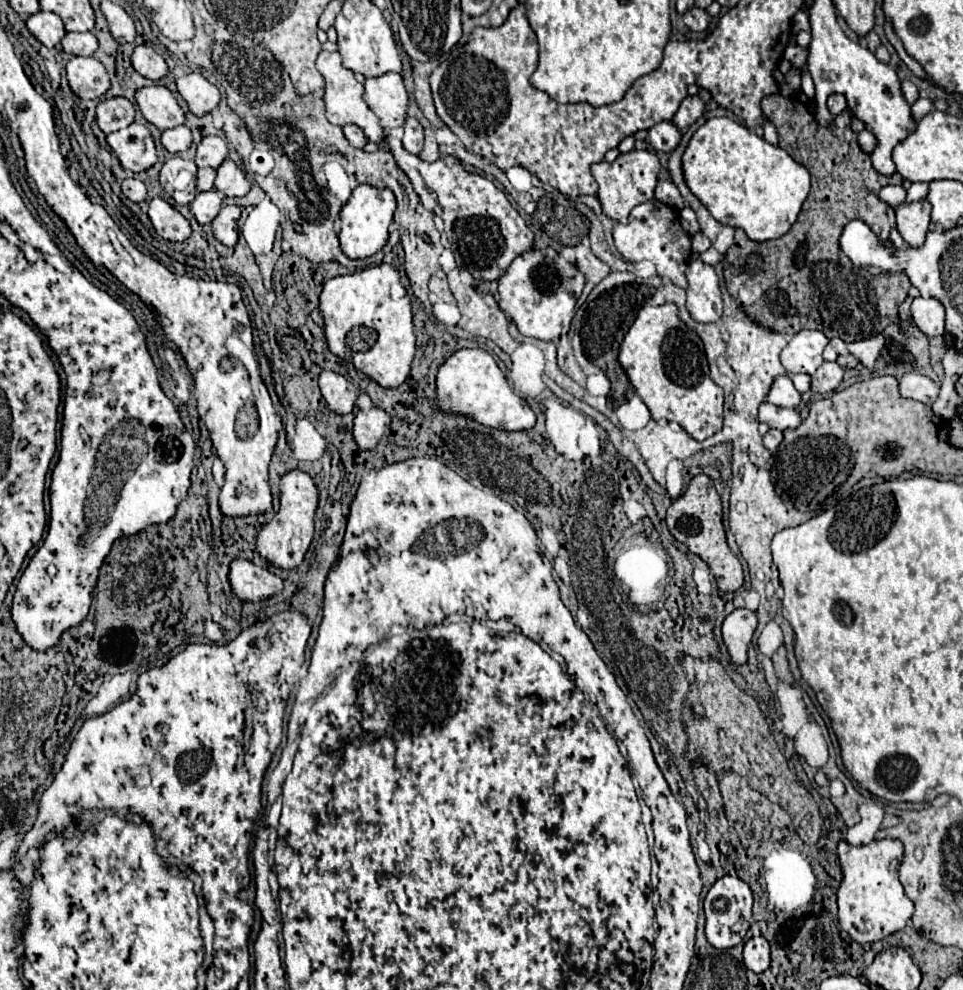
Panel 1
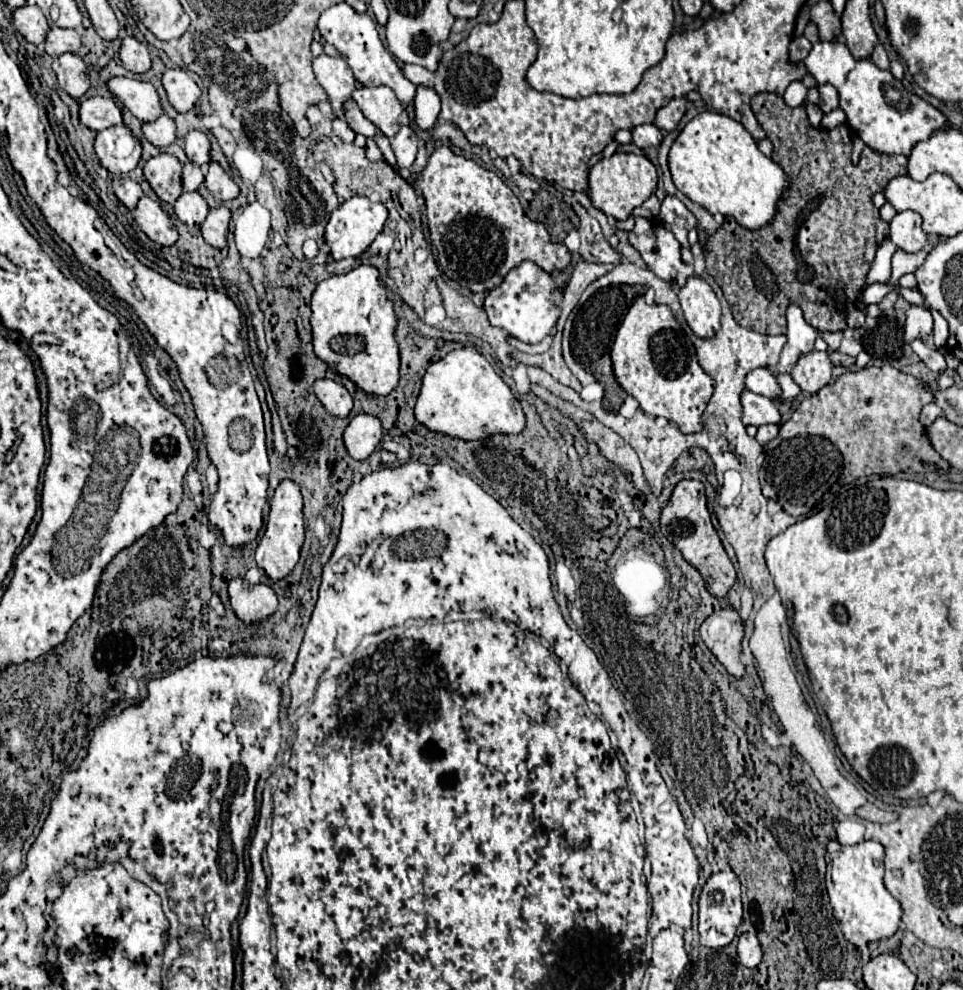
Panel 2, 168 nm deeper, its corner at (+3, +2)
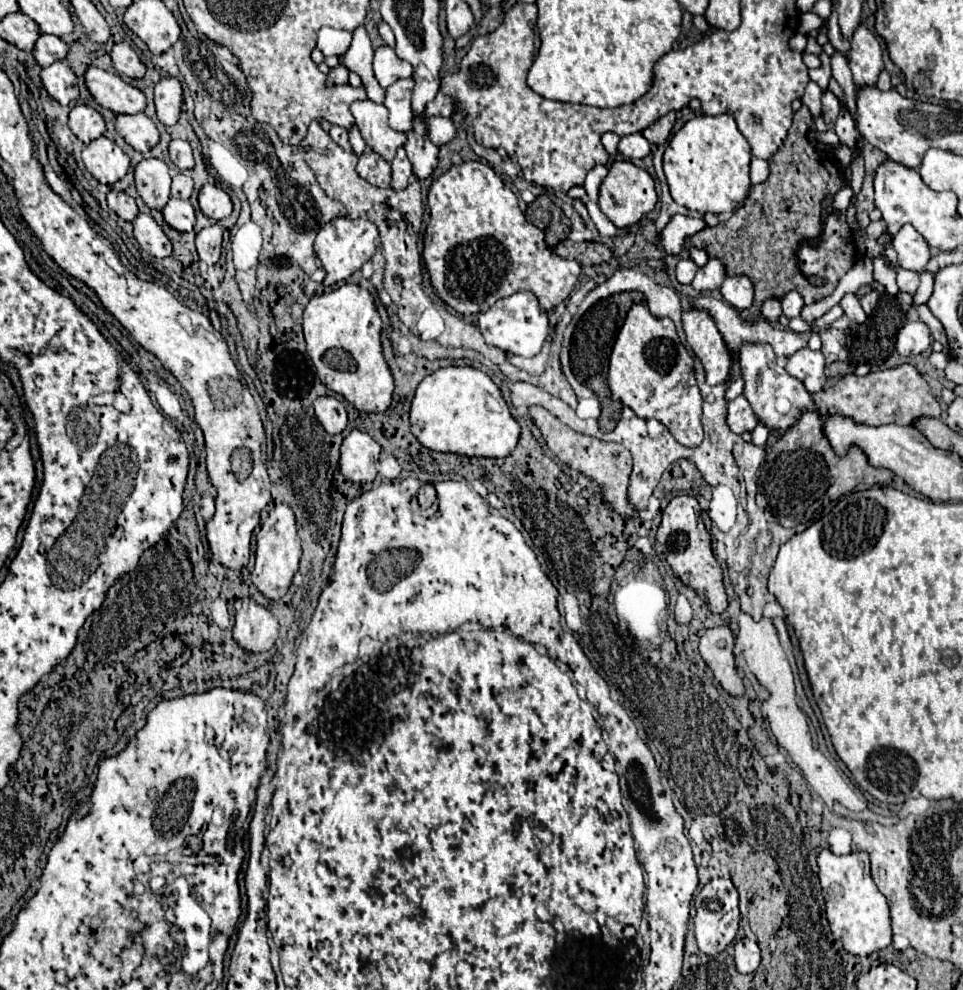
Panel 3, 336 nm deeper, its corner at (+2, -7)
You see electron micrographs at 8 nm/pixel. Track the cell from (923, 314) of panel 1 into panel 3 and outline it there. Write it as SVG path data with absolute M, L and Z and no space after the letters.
M906 322L898 332L896 350L900 356L918 356L930 348L930 330L924 322Z

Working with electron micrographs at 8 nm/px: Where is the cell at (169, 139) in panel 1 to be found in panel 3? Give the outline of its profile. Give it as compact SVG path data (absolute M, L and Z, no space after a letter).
M116 114L116 128L120 132L120 136L138 152L148 152L152 150L158 140L160 140L160 132L156 128L156 124L144 114L134 114L134 116L126 116L126 114Z

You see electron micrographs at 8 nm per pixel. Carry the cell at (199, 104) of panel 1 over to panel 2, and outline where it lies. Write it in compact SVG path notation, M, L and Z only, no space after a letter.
M179 67L177 69L167 69L163 73L161 83L163 83L165 91L167 91L169 103L179 113L187 113L197 103L197 99L201 95L201 89L197 87L197 83L189 75L189 71L183 71Z

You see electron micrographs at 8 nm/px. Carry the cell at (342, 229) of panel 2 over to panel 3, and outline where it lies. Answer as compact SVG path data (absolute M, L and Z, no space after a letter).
M334 218L328 222L316 236L314 250L318 258L322 260L322 266L326 270L324 284L332 286L336 282L346 280L352 272L360 270L366 260L370 260L376 254L376 238L378 238L378 228L374 222L364 220L364 218Z

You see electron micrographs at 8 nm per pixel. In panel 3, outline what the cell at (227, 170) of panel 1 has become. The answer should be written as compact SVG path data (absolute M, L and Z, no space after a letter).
M216 184L202 186L202 190L198 194L198 204L200 204L200 210L214 220L220 220L220 218L226 218L232 214L230 196Z

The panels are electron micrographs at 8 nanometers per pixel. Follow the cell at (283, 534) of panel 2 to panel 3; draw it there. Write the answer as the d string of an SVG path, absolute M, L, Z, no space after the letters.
M288 504L274 506L268 512L268 518L262 522L260 532L256 534L256 564L252 570L252 582L266 598L270 600L282 598L292 584L292 576L298 570L300 556L302 556L302 548L300 548L300 538L296 532L296 518L292 508Z

